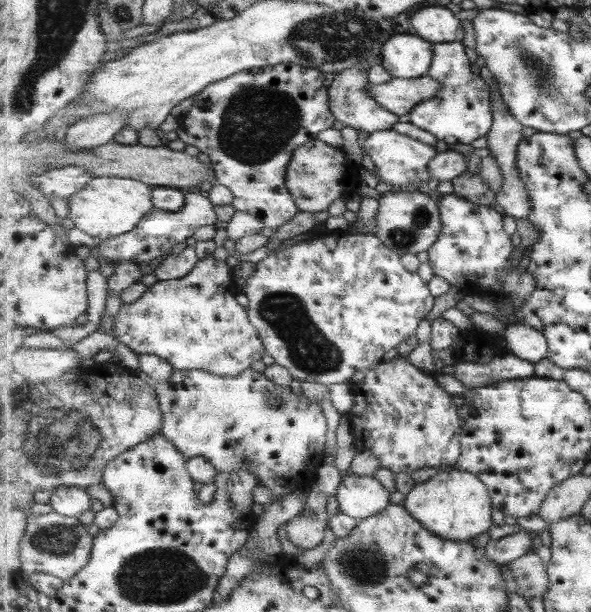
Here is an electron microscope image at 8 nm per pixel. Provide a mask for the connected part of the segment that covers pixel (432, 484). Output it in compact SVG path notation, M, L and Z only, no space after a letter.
M456 468L439 472L428 482L416 484L405 495L403 505L424 528L446 540L470 541L488 532L492 526L493 500L486 484L474 473Z

